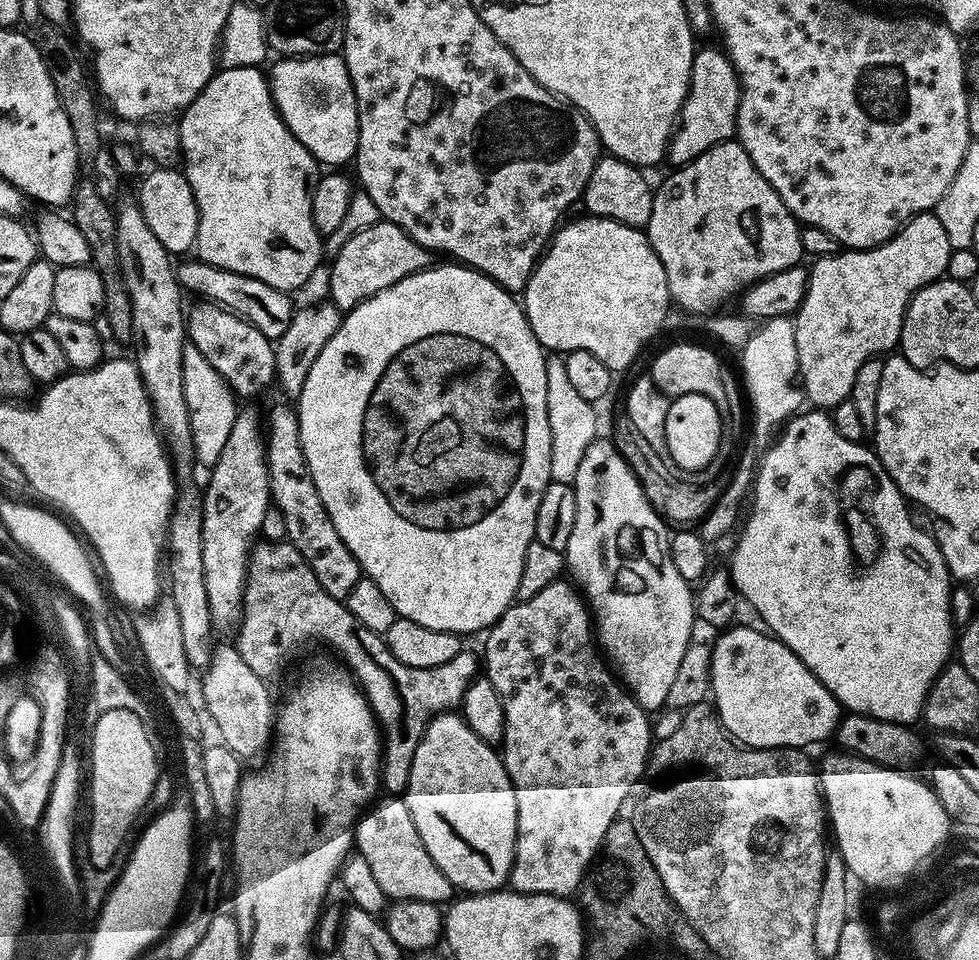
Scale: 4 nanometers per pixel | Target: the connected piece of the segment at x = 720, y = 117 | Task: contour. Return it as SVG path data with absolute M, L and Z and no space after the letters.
M704 48L701 52L699 49L692 57L692 81L688 87L688 96L680 108L676 126L672 130L672 139L668 141L666 160L672 166L688 164L715 144L735 137L740 80L734 66L728 61L727 52L716 48Z

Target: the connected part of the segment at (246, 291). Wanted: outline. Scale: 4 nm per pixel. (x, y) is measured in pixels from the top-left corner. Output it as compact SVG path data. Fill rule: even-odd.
M198 258L177 265L177 280L185 291L192 291L211 303L216 303L234 312L237 316L250 321L256 329L260 330L264 337L273 342L286 332L292 324L294 303L287 293L282 293L274 287L259 282L258 279L248 275L234 274L233 271L222 270L214 267Z

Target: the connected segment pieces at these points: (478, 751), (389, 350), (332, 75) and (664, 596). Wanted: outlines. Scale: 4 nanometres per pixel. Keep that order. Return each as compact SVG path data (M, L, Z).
M455 711L441 712L439 716L433 716L431 722L426 726L424 737L418 742L414 750L412 765L408 771L408 786L402 793L402 799L406 807L410 810L410 818L414 818L414 826L418 826L418 834L438 870L450 878L453 889L459 890L464 894L479 894L482 892L495 892L503 889L509 883L512 875L512 863L516 853L516 791L512 788L512 780L508 777L508 772L504 769L504 761L501 753L493 745L488 744L465 722L463 715Z
M459 262L444 263L448 264L440 264L437 268L429 266L420 272L415 272L406 278L402 278L394 286L390 286L386 290L374 294L368 300L363 300L357 308L353 308L351 312L341 319L340 329L334 334L334 338L330 338L330 342L326 342L326 346L322 346L322 354L318 354L314 366L310 366L310 374L306 374L306 382L300 391L298 397L300 437L302 438L302 450L308 463L308 469L314 478L314 486L318 490L318 498L322 498L322 506L326 506L326 510L330 514L330 522L334 522L334 530L338 530L342 542L346 542L346 546L354 554L354 558L359 562L363 575L367 579L378 582L378 586L382 586L382 594L386 594L386 598L390 598L397 617L413 620L430 630L446 630L447 632L455 632L457 634L480 631L480 633L483 633L491 628L492 625L497 624L505 610L512 607L516 600L518 578L522 578L522 566L526 562L526 550L533 544L536 538L538 506L542 502L542 494L548 489L549 483L552 480L550 474L550 423L547 421L546 414L547 359L546 350L538 342L538 338L534 334L530 322L524 317L521 301L513 293L507 292L502 285L494 282L488 276L483 276L475 268L467 267Z
M325 54L322 56L289 56L277 59L272 72L267 73L268 85L272 91L272 101L280 111L280 117L286 122L290 134L310 150L310 154L321 165L344 166L353 159L358 146L358 110L354 86L350 82L350 74L344 65L343 55Z
M611 439L593 440L586 454L582 454L582 463L578 465L574 479L574 498L576 521L574 530L570 530L566 549L567 567L576 575L575 583L590 601L590 612L598 629L598 644L603 655L614 668L616 663L619 679L632 693L638 706L655 714L667 702L668 695L673 694L676 675L683 666L684 656L690 652L688 643L692 640L692 623L698 620L693 589L688 589L691 588L689 581L678 574L670 558L669 525L652 509L638 478Z

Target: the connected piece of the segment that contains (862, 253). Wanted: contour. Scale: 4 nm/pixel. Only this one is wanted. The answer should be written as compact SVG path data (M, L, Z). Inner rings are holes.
M923 212L921 216L909 220L896 235L877 248L839 250L811 261L806 294L794 314L794 334L790 340L798 350L798 380L804 389L807 403L813 409L831 410L843 400L849 399L858 366L867 360L891 353L899 345L902 322L912 295L947 273L952 251L954 249L950 246L950 238L946 238L942 222L938 222L932 212Z

